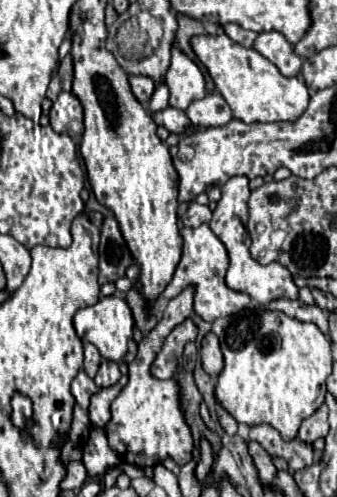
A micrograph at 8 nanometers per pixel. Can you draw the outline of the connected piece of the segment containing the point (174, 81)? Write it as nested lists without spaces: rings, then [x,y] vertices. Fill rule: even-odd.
[[[173,43],[171,65],[165,79],[169,87],[169,105],[175,109],[185,109],[193,99],[205,97],[205,79],[201,69],[177,47],[177,43]]]

